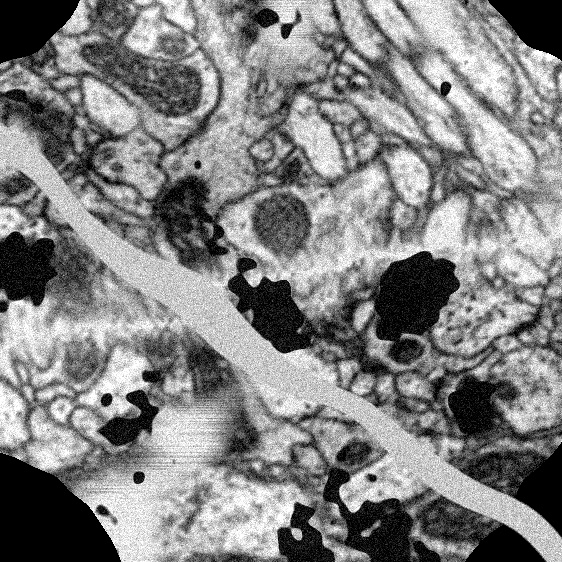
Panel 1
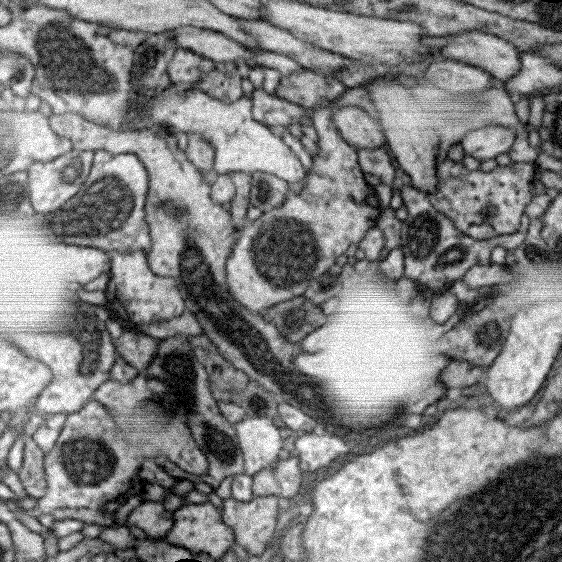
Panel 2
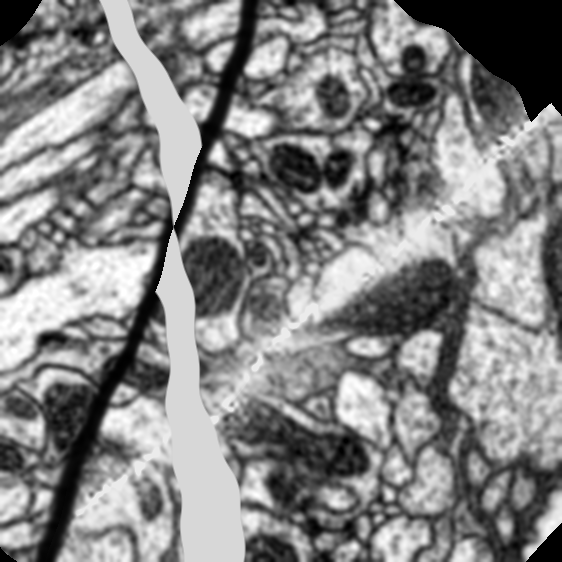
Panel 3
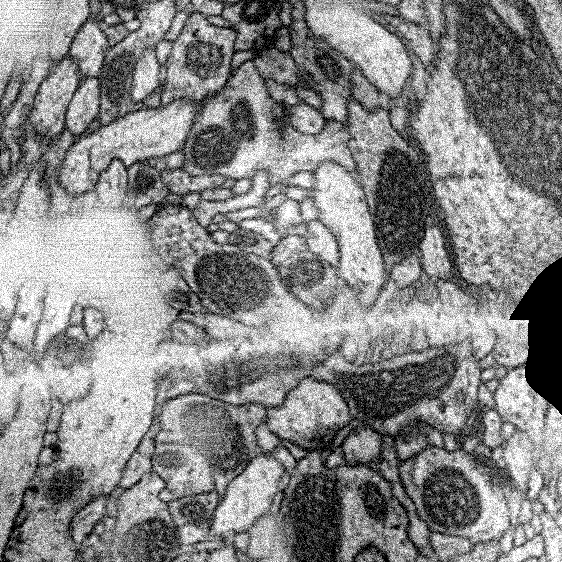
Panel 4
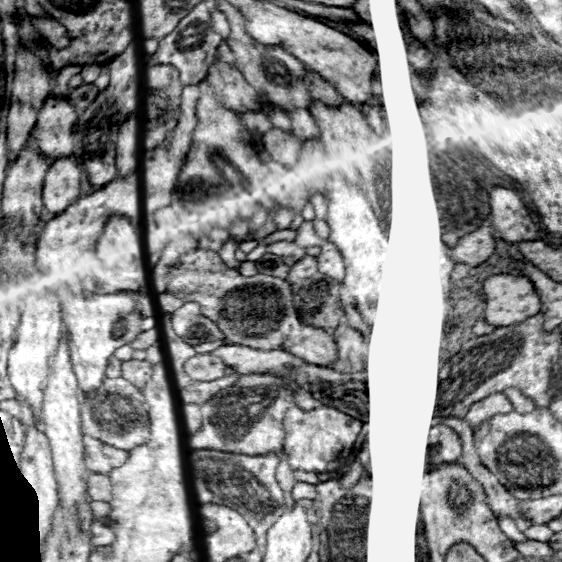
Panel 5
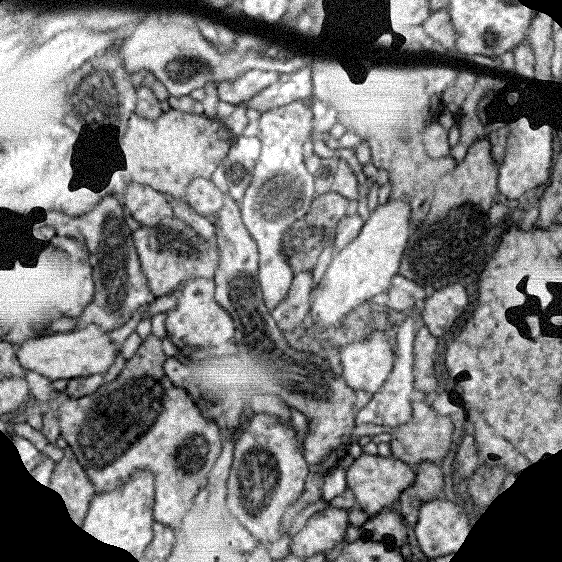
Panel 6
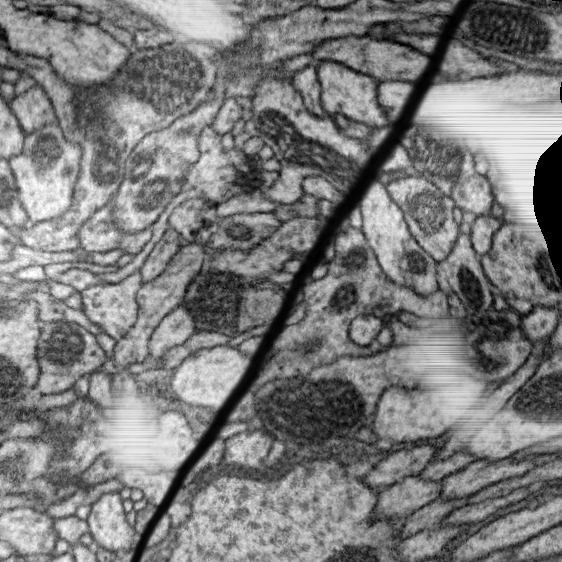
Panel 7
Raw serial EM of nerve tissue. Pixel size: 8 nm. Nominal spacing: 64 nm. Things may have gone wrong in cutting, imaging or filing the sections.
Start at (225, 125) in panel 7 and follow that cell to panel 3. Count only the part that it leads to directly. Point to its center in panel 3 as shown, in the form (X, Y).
(42, 258)

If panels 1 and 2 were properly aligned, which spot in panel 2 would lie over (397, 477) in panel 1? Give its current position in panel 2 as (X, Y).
(538, 334)

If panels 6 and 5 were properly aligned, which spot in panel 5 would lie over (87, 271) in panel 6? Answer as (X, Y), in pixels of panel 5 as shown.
(222, 507)

